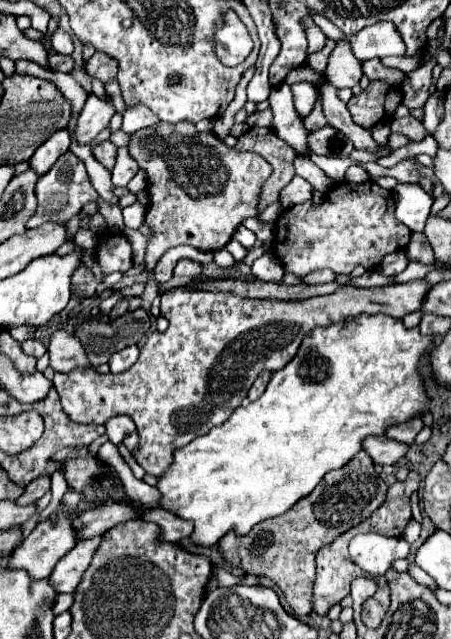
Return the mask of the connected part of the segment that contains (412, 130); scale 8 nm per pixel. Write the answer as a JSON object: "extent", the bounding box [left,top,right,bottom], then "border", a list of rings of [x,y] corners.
{"extent":[390,116,426,142],"border":[[[406,116],[406,118],[396,118],[390,124],[392,132],[400,132],[404,136],[408,136],[412,142],[420,142],[426,136],[426,130],[422,126],[422,122],[418,122],[414,116]]]}

